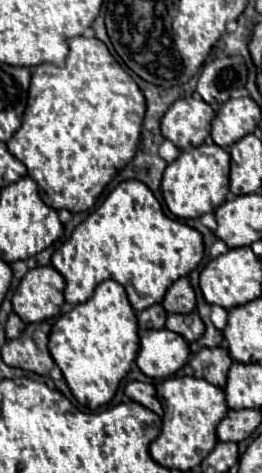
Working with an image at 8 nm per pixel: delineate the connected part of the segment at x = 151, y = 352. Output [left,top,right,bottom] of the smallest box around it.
[137,328,191,378]

